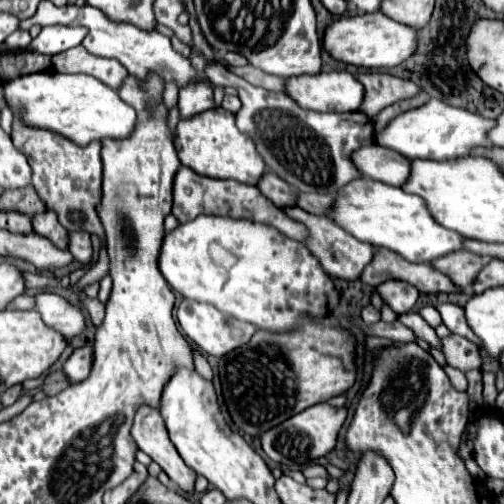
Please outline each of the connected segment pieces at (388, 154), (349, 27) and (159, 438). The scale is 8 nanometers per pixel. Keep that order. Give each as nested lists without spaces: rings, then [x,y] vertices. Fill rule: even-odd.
[[[379,144],[355,152],[353,162],[367,178],[379,180],[383,184],[399,186],[399,188],[407,182],[407,176],[411,174],[411,160]]]
[[[383,12],[341,18],[325,30],[325,50],[335,60],[341,60],[345,64],[373,70],[395,68],[403,64],[403,60],[407,60],[411,52],[415,52],[415,30],[411,26],[403,26],[395,20],[389,20]]]
[[[139,406],[135,412],[131,436],[139,450],[143,450],[153,462],[157,462],[163,472],[183,490],[193,492],[195,472],[181,460],[177,450],[173,448],[163,418],[157,408]]]

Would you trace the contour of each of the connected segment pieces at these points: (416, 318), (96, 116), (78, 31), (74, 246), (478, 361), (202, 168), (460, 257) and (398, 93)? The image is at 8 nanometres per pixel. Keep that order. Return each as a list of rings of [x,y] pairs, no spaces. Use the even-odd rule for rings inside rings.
[[[409,312],[409,314],[403,314],[401,318],[397,318],[401,324],[405,324],[407,328],[411,328],[413,332],[415,332],[415,336],[417,338],[421,338],[421,340],[425,340],[425,342],[429,342],[433,348],[439,348],[439,338],[437,338],[437,334],[435,334],[435,330],[417,314],[417,312]]]
[[[51,70],[25,74],[5,82],[5,100],[13,112],[23,112],[25,124],[59,132],[79,146],[87,146],[91,140],[131,136],[137,124],[135,108],[125,104],[117,90],[103,86],[87,74],[57,74]]]
[[[45,26],[45,54],[53,56],[57,52],[69,50],[71,46],[77,46],[87,36],[87,28],[83,26]]]
[[[69,232],[69,252],[73,254],[75,260],[89,264],[91,254],[93,254],[93,246],[91,246],[91,234],[89,232]]]
[[[451,334],[447,338],[441,338],[441,350],[451,368],[461,370],[463,374],[469,370],[481,370],[483,358],[479,346],[475,346],[471,340]]]
[[[211,108],[191,120],[179,120],[175,148],[181,164],[203,176],[231,178],[243,184],[257,184],[267,172],[263,158],[259,158],[259,152],[255,152],[255,142],[245,132],[239,132],[235,124],[235,114],[223,108]]]
[[[463,250],[463,252],[451,252],[443,258],[433,260],[433,266],[441,270],[443,274],[447,274],[455,282],[457,288],[461,288],[463,292],[469,292],[477,274],[489,262],[491,262],[489,256],[475,256],[469,250]]]
[[[357,74],[357,78],[365,86],[365,100],[361,104],[361,112],[365,112],[369,118],[377,116],[385,106],[391,106],[399,100],[407,100],[411,96],[417,96],[421,88],[417,88],[411,80],[401,80],[389,74]]]

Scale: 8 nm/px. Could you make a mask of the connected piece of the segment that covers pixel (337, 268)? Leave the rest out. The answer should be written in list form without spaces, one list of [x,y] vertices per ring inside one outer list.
[[[285,208],[285,212],[293,218],[299,220],[307,226],[309,238],[307,238],[307,248],[317,256],[319,264],[331,278],[343,278],[343,280],[359,280],[363,268],[373,260],[375,256],[375,246],[357,240],[349,232],[345,232],[341,226],[337,226],[331,218],[327,216],[315,216],[309,212],[303,212],[301,208]]]

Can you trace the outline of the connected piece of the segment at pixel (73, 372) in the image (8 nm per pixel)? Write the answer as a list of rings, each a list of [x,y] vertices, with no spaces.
[[[83,346],[83,348],[73,350],[73,354],[63,362],[61,370],[71,384],[79,384],[81,380],[89,376],[91,362],[93,362],[93,348]]]

